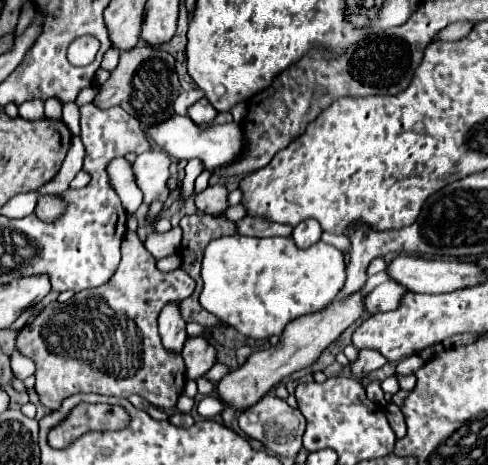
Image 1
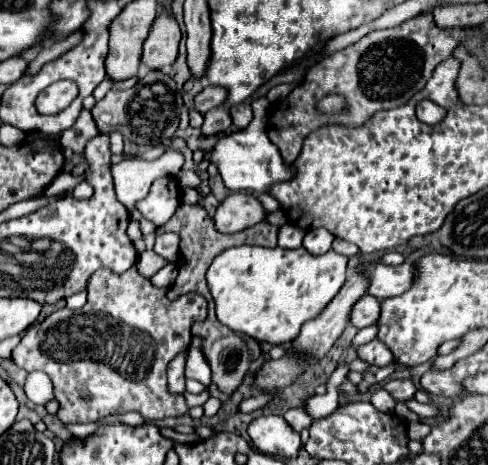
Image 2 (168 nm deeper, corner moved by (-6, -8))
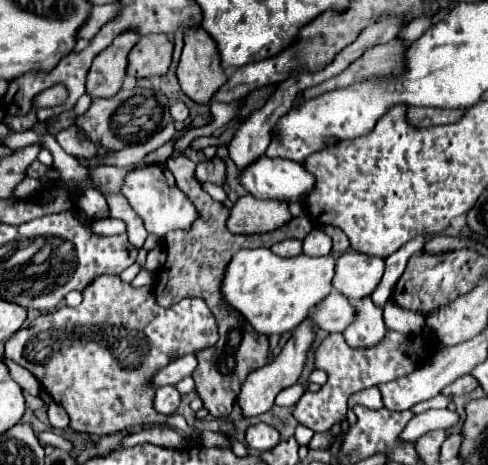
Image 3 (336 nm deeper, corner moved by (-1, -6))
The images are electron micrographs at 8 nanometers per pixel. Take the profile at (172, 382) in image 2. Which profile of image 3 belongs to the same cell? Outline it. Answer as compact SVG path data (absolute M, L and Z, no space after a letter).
M165 386L165 388L159 388L155 392L155 398L153 398L153 408L159 412L159 414L173 414L177 410L181 402L181 396L179 392L175 390L175 386Z

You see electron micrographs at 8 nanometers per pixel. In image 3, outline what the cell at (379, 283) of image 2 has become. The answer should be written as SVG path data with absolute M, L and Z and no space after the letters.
M355 250L343 252L335 262L335 278L333 288L347 298L363 298L369 296L385 270L385 260L359 254Z

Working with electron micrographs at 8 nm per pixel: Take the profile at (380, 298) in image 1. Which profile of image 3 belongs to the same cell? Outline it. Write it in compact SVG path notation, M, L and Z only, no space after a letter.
M331 292L327 298L323 298L323 302L319 302L319 306L315 306L315 310L307 316L307 320L311 320L311 324L319 330L343 332L353 320L353 316L355 310L351 302L343 298L343 294Z

